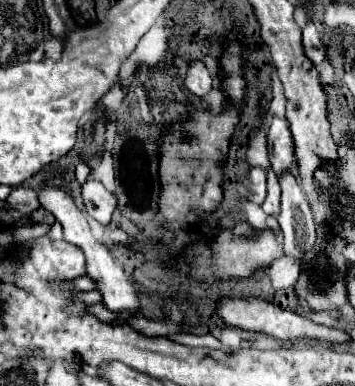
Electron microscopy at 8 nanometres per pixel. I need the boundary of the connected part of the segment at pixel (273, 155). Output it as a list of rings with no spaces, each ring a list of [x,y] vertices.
[[[273,116],[269,122],[267,140],[269,140],[269,160],[275,174],[283,176],[285,172],[293,172],[297,168],[297,160],[295,160],[295,148],[293,148],[295,144],[291,140],[287,120]]]

